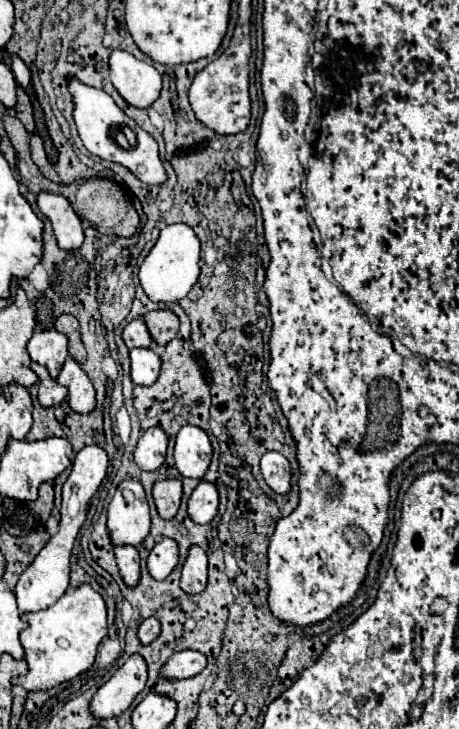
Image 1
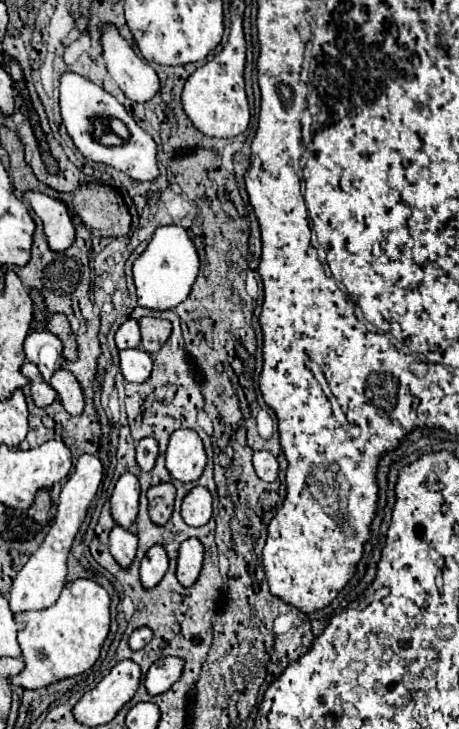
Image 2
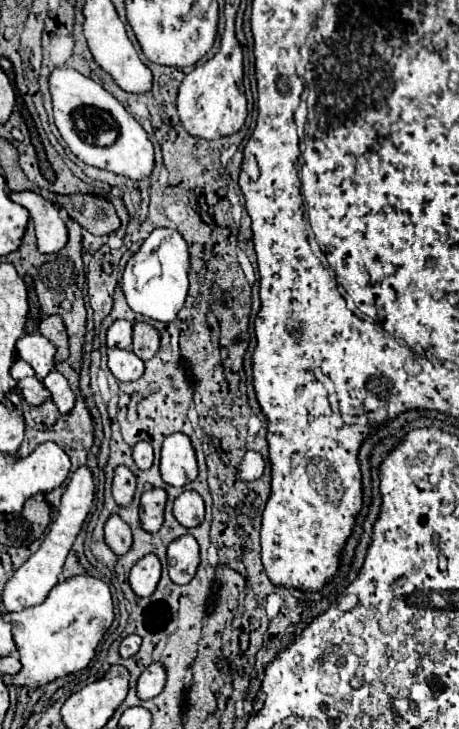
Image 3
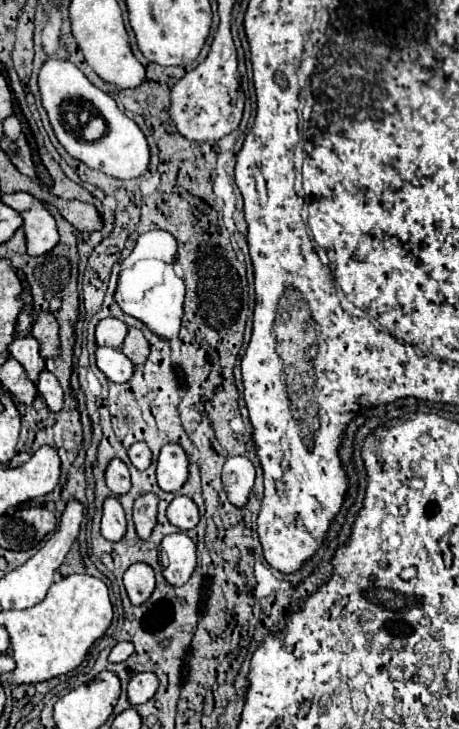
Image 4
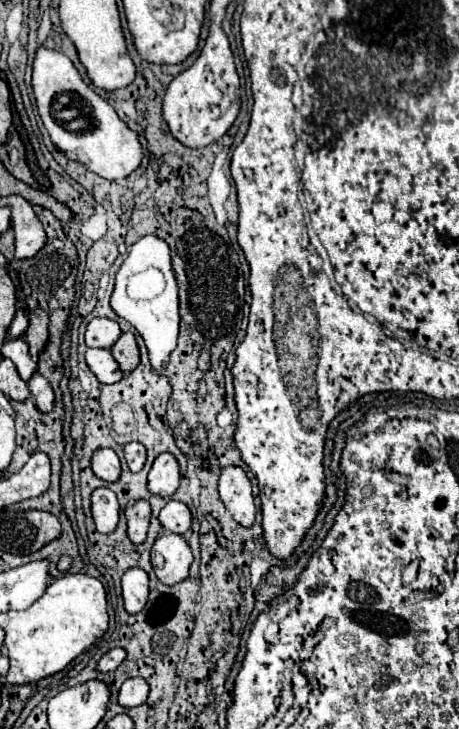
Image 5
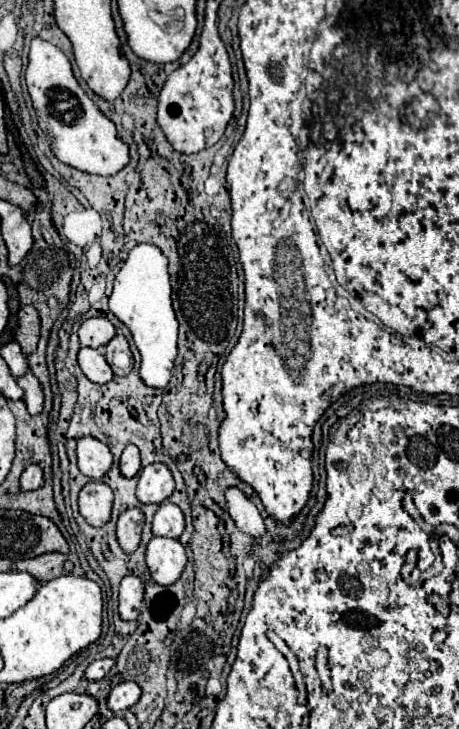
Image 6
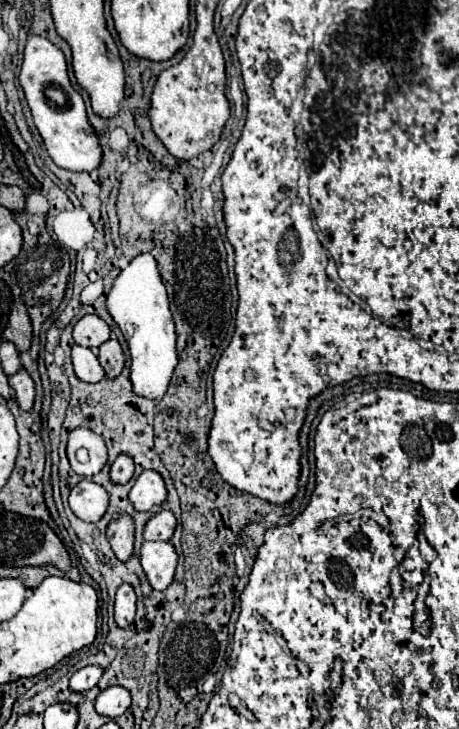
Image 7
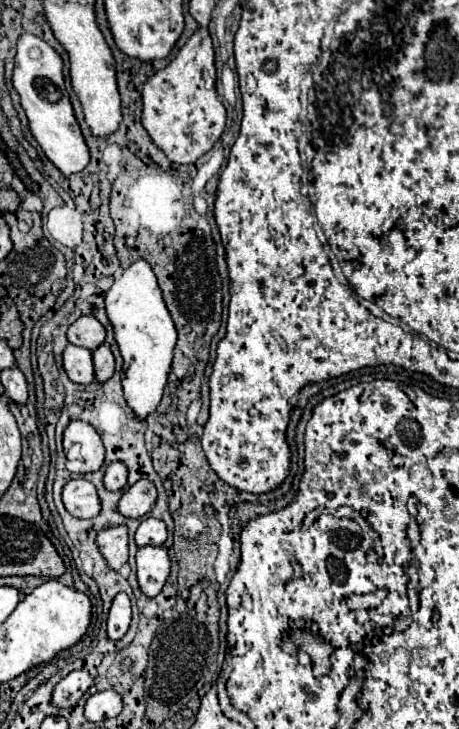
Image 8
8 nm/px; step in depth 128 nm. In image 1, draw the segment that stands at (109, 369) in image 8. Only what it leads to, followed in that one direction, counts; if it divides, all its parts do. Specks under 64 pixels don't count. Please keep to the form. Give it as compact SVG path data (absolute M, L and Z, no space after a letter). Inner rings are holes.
M154 310L144 316L144 322L156 344L168 344L178 334L178 318L170 310Z

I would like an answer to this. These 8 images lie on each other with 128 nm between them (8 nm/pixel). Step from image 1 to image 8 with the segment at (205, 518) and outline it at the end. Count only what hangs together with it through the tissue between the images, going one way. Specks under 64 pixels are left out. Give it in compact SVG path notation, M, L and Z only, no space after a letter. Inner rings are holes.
M146 518L136 530L136 544L138 546L162 546L166 542L166 524L158 518Z

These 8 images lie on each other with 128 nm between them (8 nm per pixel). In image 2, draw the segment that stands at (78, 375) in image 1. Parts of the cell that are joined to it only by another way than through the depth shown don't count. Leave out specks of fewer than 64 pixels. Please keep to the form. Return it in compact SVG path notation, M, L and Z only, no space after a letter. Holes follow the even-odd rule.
M64 368L56 370L50 380L50 386L58 392L58 398L68 414L78 416L84 412L84 390L80 382L76 382L76 376L70 370Z

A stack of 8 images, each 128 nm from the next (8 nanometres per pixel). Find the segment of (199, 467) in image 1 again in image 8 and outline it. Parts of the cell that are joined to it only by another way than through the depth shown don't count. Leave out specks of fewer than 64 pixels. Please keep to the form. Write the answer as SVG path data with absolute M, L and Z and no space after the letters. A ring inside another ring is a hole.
M142 478L124 492L124 496L118 502L118 512L126 518L140 518L150 512L150 508L156 504L156 498L156 486L148 482L148 478Z

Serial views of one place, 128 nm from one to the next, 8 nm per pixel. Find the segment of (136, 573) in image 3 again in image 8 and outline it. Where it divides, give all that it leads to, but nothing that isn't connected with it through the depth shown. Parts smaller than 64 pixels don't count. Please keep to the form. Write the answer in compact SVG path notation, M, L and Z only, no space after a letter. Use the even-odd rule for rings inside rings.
M120 592L114 602L112 608L108 612L108 638L118 640L128 632L130 626L130 618L132 618L132 606L130 606L130 598L126 592Z

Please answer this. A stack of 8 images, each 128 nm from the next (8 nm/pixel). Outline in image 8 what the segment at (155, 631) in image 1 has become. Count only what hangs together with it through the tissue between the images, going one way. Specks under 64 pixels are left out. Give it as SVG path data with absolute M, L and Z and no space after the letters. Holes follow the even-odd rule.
M74 670L70 672L66 678L62 678L52 694L52 704L60 706L60 708L68 708L74 706L82 694L92 686L94 678L86 672L86 670Z

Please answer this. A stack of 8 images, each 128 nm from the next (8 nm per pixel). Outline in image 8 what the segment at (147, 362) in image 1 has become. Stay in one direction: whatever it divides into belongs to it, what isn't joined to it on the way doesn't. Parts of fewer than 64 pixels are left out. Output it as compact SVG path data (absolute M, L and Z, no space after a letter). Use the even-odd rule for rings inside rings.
M74 344L66 346L64 370L72 382L78 382L84 386L92 384L96 380L96 372L92 366L92 352L82 346L74 346Z

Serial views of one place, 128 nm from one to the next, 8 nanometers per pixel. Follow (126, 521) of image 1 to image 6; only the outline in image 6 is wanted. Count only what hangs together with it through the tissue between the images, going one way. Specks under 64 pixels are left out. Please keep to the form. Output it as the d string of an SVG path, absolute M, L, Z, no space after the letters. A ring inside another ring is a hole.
M96 438L78 440L78 468L82 474L100 480L112 468L114 456L110 448Z

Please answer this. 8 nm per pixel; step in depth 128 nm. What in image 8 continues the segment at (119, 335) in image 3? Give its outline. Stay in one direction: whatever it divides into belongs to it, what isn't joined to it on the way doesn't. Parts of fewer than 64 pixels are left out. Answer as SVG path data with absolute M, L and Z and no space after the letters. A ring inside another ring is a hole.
M80 316L68 328L68 342L82 346L82 348L88 348L92 352L100 344L104 344L104 338L106 338L106 330L94 316Z

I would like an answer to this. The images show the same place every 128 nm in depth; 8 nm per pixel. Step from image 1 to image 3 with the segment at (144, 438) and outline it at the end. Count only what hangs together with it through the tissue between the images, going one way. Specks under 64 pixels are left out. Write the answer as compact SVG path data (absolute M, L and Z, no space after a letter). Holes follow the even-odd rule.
M138 442L134 448L134 462L140 470L148 470L152 466L152 446L148 442Z

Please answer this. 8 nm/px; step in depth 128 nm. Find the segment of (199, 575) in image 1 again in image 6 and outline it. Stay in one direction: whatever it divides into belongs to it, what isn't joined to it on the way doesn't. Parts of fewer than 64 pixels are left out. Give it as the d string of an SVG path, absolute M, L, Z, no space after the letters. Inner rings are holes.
M154 536L148 542L146 564L148 564L152 578L160 586L170 586L172 582L176 582L182 576L186 562L188 562L188 556L180 540Z

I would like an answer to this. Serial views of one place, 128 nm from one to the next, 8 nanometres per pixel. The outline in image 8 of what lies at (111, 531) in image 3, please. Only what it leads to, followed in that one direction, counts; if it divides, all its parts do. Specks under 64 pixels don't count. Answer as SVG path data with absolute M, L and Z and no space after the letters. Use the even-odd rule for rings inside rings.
M78 478L70 480L62 490L62 500L66 510L76 518L94 518L100 514L100 498L92 482Z

